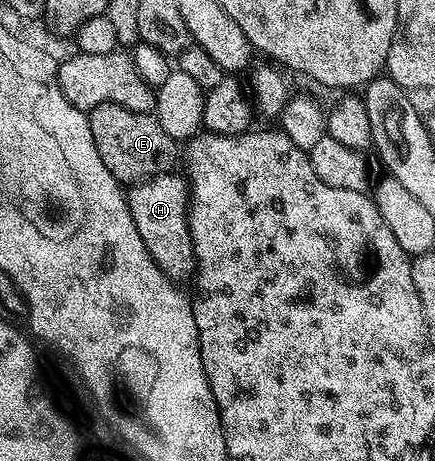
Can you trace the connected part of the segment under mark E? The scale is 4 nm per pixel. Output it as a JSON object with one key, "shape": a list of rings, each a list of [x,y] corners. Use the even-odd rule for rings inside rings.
{"shape":[[[100,103],[100,107],[89,110],[88,116],[92,139],[96,143],[96,151],[100,151],[100,159],[104,159],[104,167],[108,167],[123,186],[133,187],[175,168],[176,142],[164,127],[160,127],[153,113],[128,111],[128,107],[120,107],[116,103]]]}

